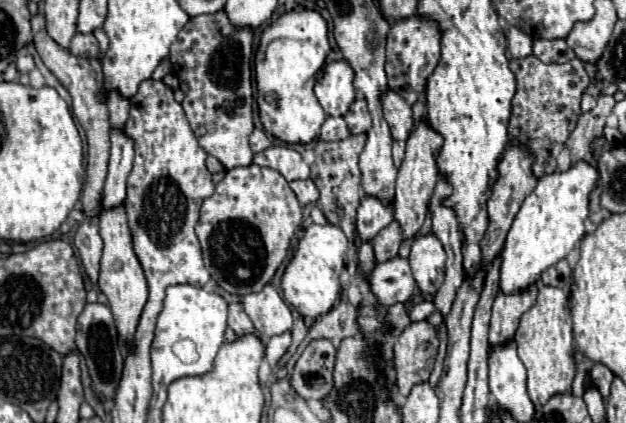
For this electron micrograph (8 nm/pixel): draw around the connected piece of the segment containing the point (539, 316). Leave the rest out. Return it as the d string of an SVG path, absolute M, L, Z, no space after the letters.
M538 286L536 304L522 316L514 340L518 356L528 370L528 396L534 404L546 404L552 396L570 392L576 364L572 360L572 322L566 310L566 292L562 288Z

